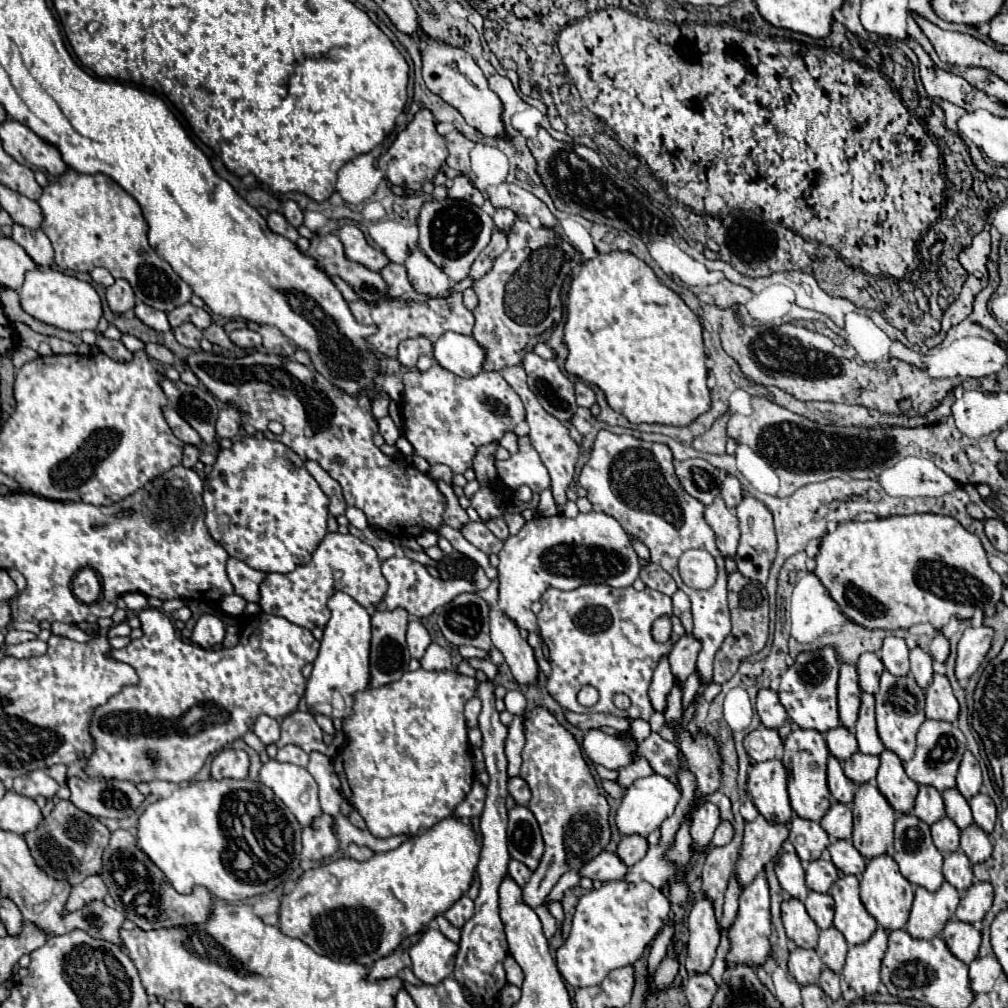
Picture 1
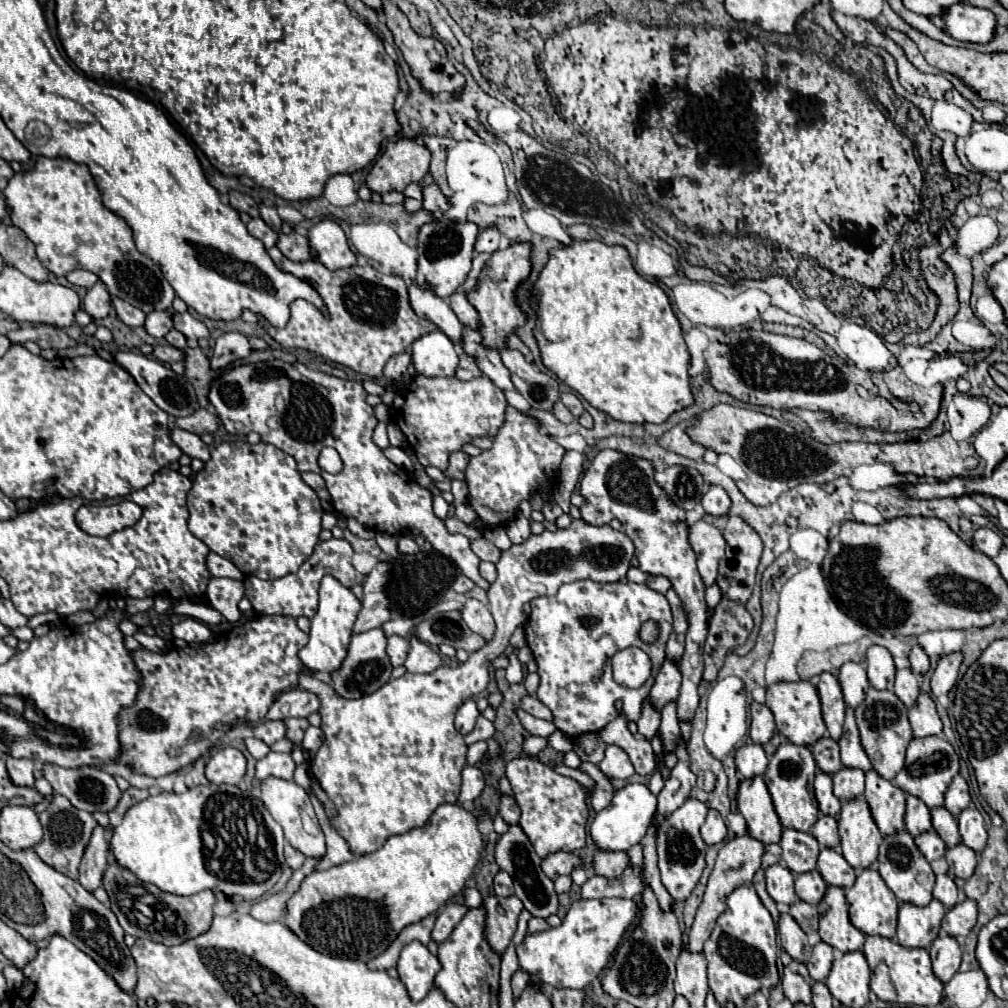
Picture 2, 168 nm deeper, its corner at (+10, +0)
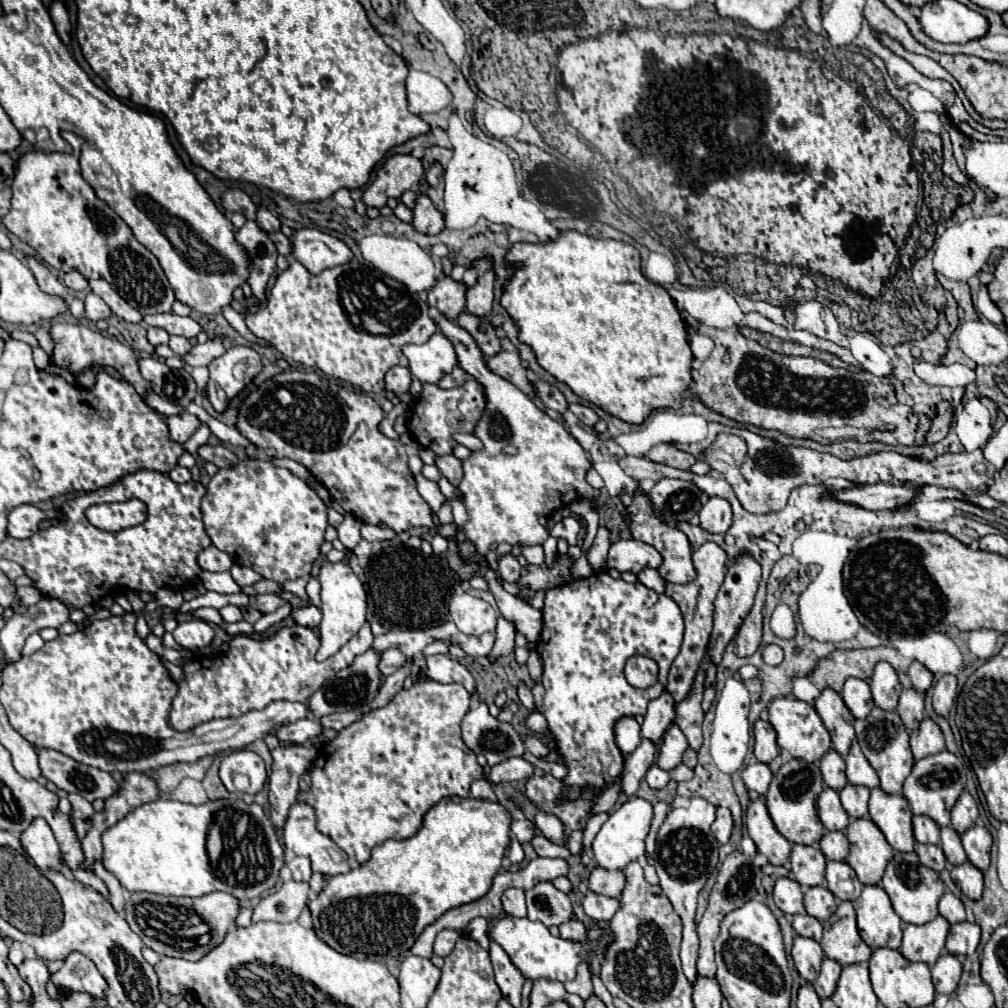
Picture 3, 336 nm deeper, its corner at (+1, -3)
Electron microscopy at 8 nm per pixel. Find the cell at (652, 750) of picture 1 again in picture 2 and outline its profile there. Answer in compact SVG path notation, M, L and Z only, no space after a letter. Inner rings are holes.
M526 696L526 698L522 700L522 710L526 710L528 714L532 714L532 716L536 716L536 718L548 720L548 722L552 722L552 720L554 720L554 716L552 716L550 708L548 708L548 706L544 706L536 696Z

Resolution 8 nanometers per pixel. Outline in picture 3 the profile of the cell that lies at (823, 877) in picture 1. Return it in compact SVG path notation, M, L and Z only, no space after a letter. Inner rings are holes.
M805 887L805 909L811 917L815 917L817 921L827 921L835 909L837 909L837 899L833 897L833 893L825 887Z

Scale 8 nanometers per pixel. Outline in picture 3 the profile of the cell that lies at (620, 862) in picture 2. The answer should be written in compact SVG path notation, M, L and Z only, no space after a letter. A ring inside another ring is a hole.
M595 867L589 875L589 889L593 893L619 897L621 887L625 887L625 875L621 875L621 871L601 871L601 867Z

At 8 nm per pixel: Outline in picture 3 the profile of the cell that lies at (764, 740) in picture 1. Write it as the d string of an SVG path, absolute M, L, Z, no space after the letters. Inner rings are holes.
M755 761L755 763L751 763L751 765L747 765L743 769L741 779L743 779L743 783L745 783L747 789L753 789L753 791L765 795L767 787L769 787L769 783L773 779L773 775L771 775L771 771L769 771L769 767L765 763L757 763Z

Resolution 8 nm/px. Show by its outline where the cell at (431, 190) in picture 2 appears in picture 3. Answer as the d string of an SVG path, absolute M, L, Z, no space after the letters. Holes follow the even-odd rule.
M417 195L415 207L413 207L413 227L425 235L437 235L445 227L441 213L433 207L427 195Z

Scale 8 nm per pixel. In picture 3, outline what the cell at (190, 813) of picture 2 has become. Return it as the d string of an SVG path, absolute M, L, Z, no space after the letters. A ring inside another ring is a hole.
M161 799L141 803L121 821L109 827L101 839L103 839L103 867L119 879L121 887L125 887L131 893L147 891L175 897L201 897L211 891L225 891L235 895L239 901L249 901L253 897L259 897L263 891L271 889L279 879L279 869L283 867L283 845L281 839L277 837L277 831L273 831L273 825L269 823L269 817L265 815L263 807L259 807L257 803L245 805L241 799L237 801L219 799L209 801L205 805L189 805L181 801ZM213 821L221 823L223 835L223 853L219 861L211 861L205 847L207 831Z

